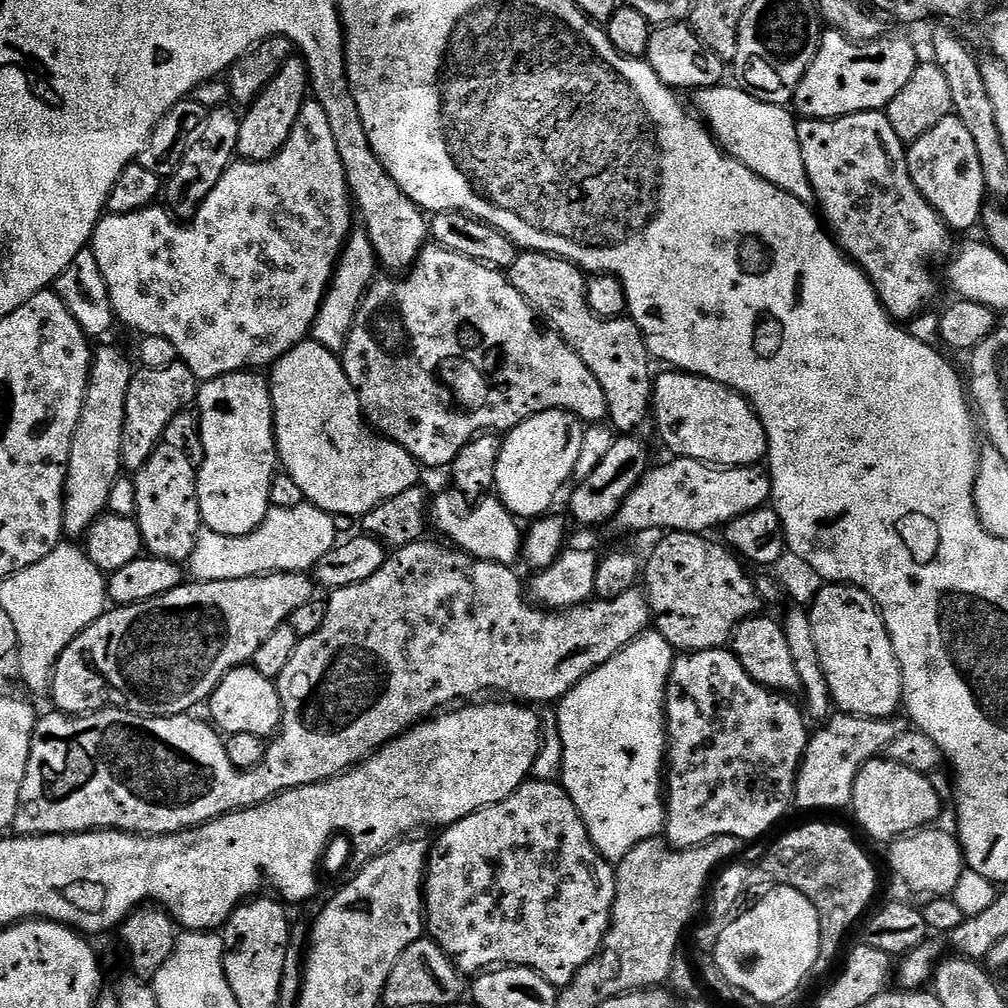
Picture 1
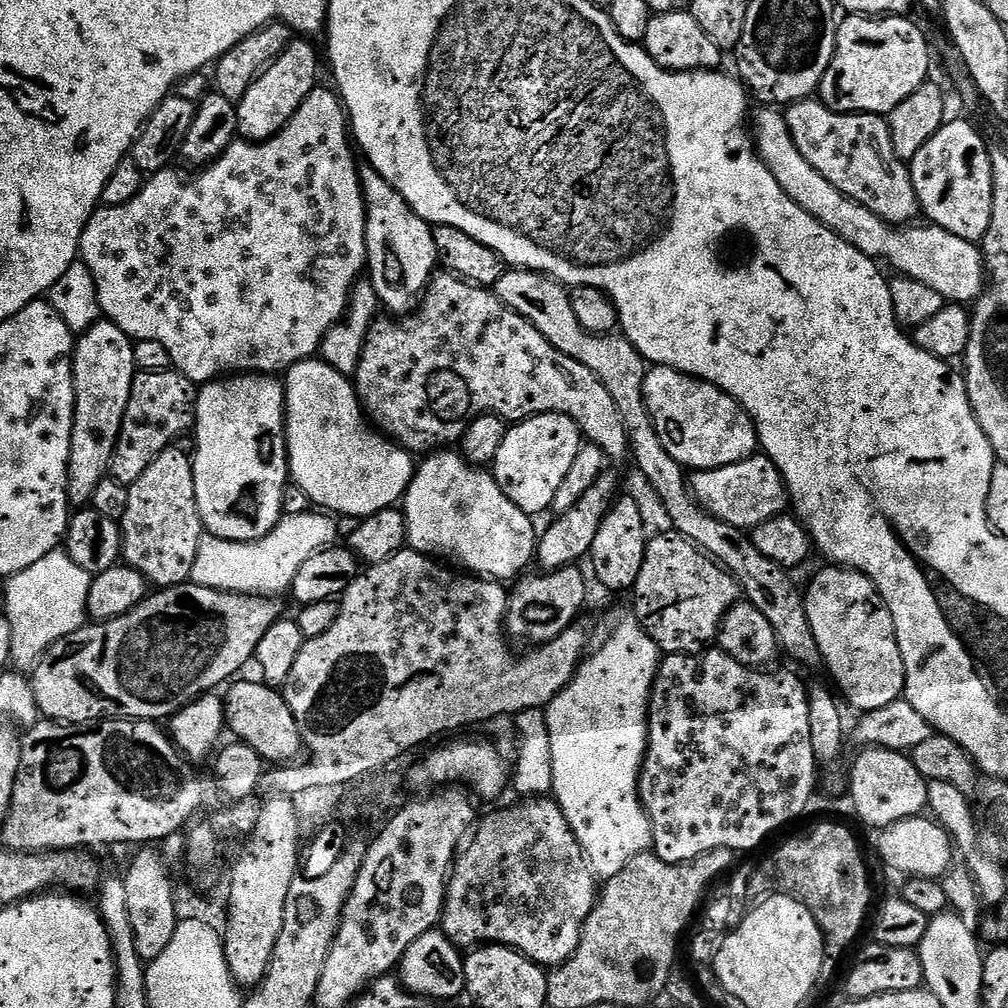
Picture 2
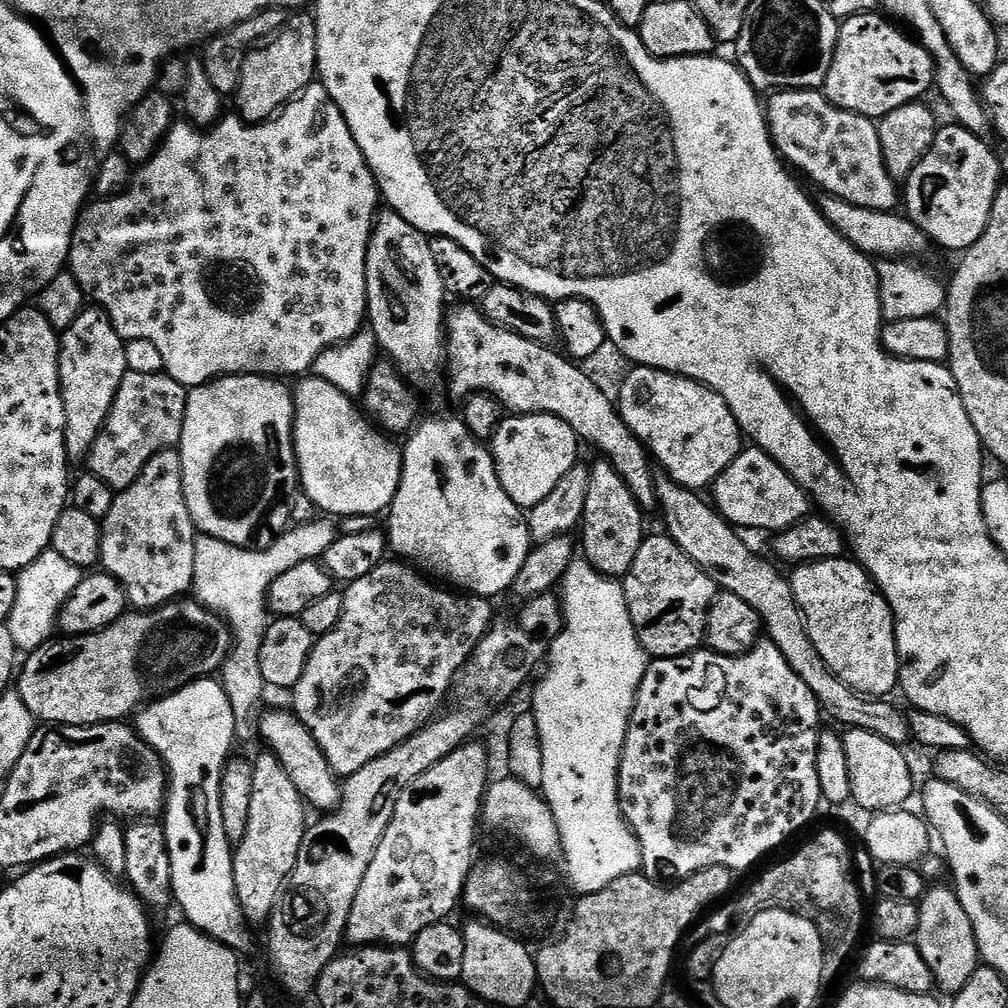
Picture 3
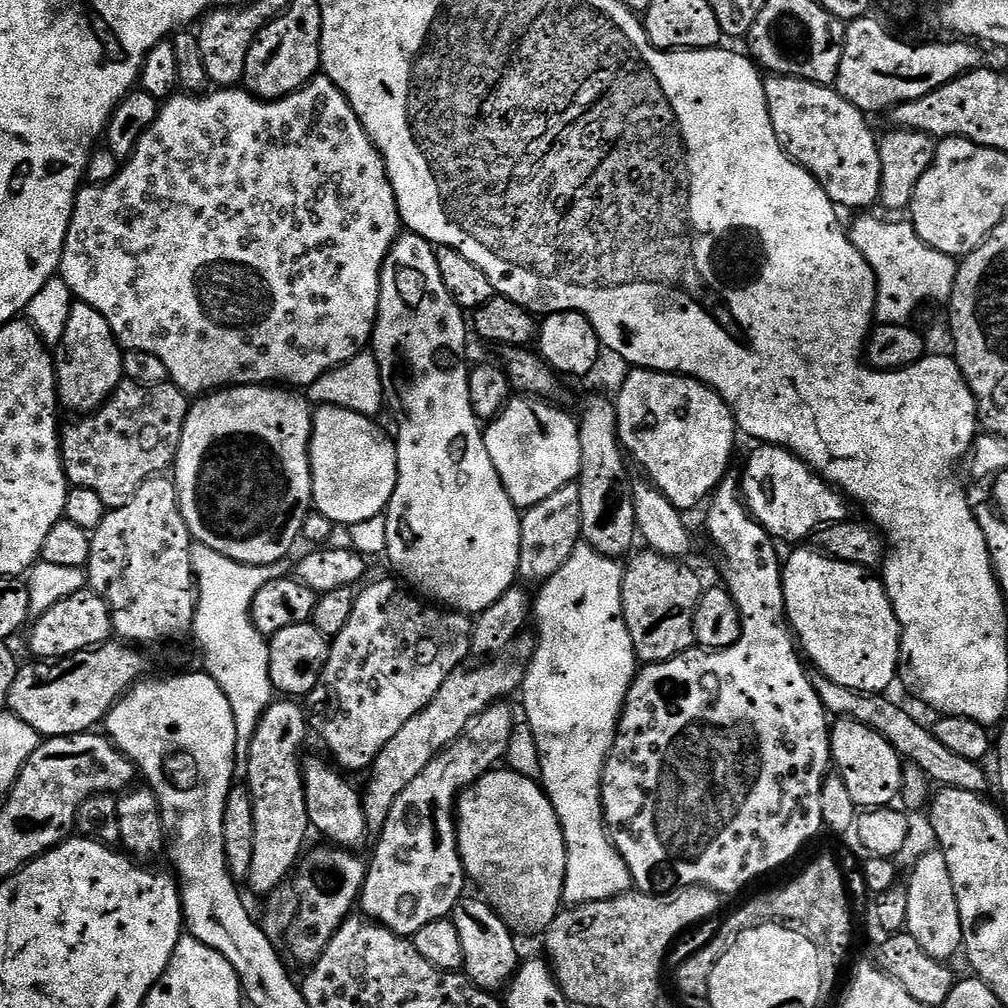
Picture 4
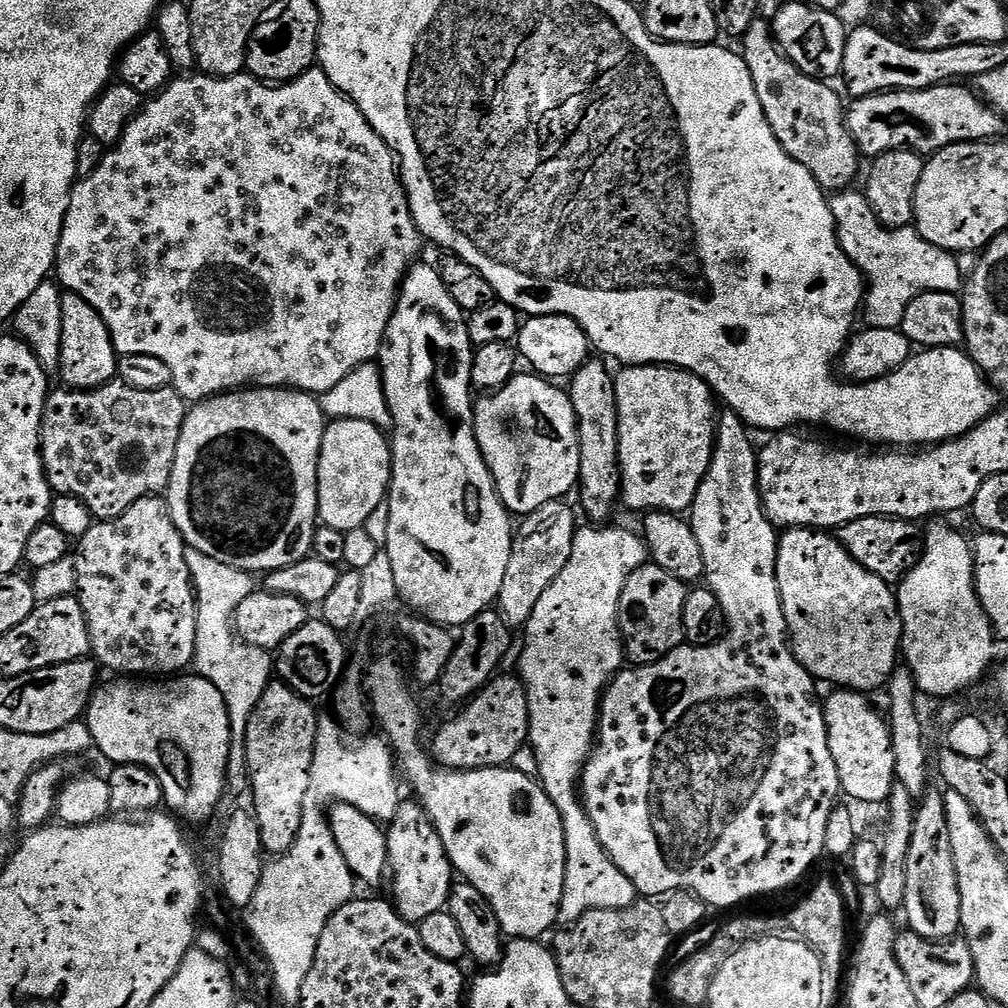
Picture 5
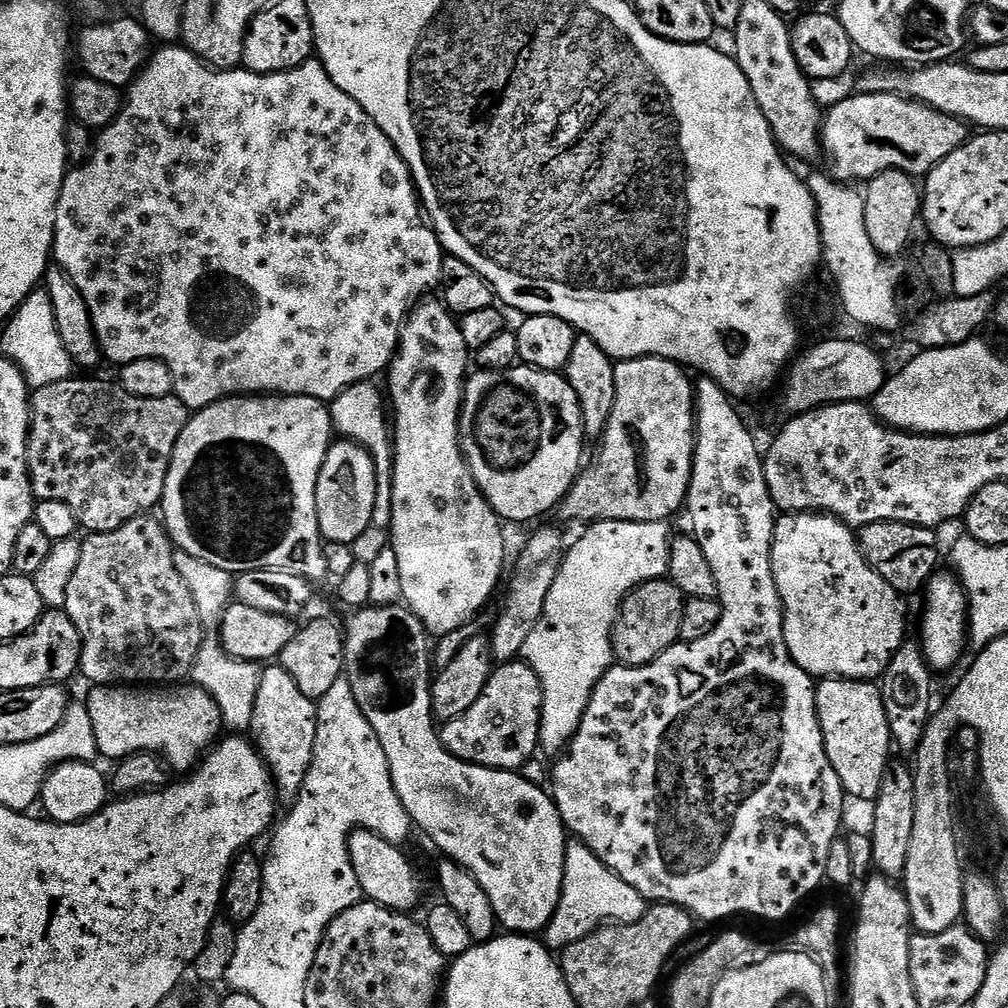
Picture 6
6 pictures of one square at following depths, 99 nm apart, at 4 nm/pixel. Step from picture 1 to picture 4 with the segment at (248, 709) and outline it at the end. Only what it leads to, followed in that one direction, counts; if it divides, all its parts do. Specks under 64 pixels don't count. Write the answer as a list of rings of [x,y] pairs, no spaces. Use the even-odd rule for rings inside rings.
[[[305,759],[303,761],[308,823],[315,831],[317,828],[328,839],[325,841],[329,845],[345,850],[359,849],[358,846],[363,842],[364,835],[369,835],[370,832],[364,818],[361,793],[357,789],[356,792],[352,789],[352,784],[348,781],[351,779],[347,775],[341,774],[331,763],[328,764],[323,764],[320,760]]]

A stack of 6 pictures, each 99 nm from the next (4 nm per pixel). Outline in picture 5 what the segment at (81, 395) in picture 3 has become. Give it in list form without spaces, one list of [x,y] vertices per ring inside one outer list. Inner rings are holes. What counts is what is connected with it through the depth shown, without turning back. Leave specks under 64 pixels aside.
[[[65,291],[62,298],[62,346],[58,376],[73,390],[100,388],[118,376],[116,347],[106,322],[102,322],[98,310],[94,310],[86,298],[70,291]]]

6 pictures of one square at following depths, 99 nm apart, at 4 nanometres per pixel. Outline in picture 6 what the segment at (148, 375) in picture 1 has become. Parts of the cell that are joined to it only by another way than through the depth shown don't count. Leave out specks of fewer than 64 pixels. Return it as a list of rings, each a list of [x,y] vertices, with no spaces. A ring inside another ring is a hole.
[[[69,378],[62,382],[54,382],[50,386],[42,386],[31,393],[32,401],[32,429],[28,431],[28,474],[32,478],[32,492],[37,501],[53,500],[54,502],[66,502],[70,510],[74,510],[77,525],[85,528],[85,533],[109,532],[118,530],[126,522],[143,516],[153,511],[152,507],[159,505],[164,499],[164,487],[166,486],[166,474],[170,470],[170,462],[174,454],[174,446],[187,426],[190,419],[190,409],[185,406],[180,397],[173,394],[166,398],[138,398],[130,394],[119,383],[108,380],[76,380]]]

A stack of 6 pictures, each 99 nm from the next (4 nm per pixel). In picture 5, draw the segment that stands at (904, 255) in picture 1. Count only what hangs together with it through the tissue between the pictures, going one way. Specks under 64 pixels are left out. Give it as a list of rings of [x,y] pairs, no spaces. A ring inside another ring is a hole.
[[[757,18],[752,24],[752,29],[742,37],[742,44],[742,55],[754,78],[758,102],[762,102],[766,122],[770,122],[770,130],[774,130],[774,138],[778,138],[782,150],[786,150],[790,158],[806,166],[806,170],[810,170],[810,174],[820,183],[825,193],[835,194],[847,189],[851,185],[848,183],[860,172],[862,157],[848,129],[845,101],[840,101],[840,96],[831,88],[831,83],[806,75],[802,70],[798,70],[798,66],[794,66],[794,62],[788,60],[774,43],[767,19],[764,21],[764,18]]]

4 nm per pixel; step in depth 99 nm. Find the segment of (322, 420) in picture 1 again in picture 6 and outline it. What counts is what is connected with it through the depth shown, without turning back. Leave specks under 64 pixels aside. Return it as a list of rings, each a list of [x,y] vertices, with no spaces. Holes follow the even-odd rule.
[[[343,438],[337,439],[322,462],[316,487],[316,509],[320,535],[327,542],[352,545],[364,530],[372,526],[376,501],[376,463],[360,444]]]

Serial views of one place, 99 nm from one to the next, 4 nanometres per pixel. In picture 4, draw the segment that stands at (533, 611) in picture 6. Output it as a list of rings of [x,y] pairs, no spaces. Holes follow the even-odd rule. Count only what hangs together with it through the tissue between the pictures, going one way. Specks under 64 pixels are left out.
[[[573,482],[554,490],[550,498],[542,498],[533,508],[523,513],[520,522],[520,561],[518,576],[529,585],[543,585],[560,569],[562,562],[574,554],[576,545],[581,543],[580,527],[582,526],[582,498],[579,483]]]

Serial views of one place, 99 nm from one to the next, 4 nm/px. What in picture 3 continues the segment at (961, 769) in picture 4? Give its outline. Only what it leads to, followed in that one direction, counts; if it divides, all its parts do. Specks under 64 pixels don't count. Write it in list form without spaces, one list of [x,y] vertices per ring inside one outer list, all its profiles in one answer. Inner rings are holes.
[[[667,478],[657,479],[656,501],[658,512],[665,516],[667,536],[680,547],[682,554],[698,562],[698,566],[706,570],[706,574],[710,574],[717,589],[738,594],[742,602],[754,606],[767,639],[771,640],[774,646],[778,646],[778,650],[782,650],[782,658],[786,658],[786,662],[790,662],[790,670],[794,670],[794,674],[798,674],[798,678],[806,682],[806,690],[814,694],[827,719],[829,716],[830,719],[837,720],[838,723],[844,724],[845,729],[857,728],[870,734],[878,734],[878,738],[886,738],[886,742],[891,744],[907,745],[910,733],[905,713],[900,713],[891,704],[891,699],[861,696],[853,688],[843,684],[828,669],[822,654],[818,654],[814,642],[808,636],[804,616],[794,598],[791,579],[787,575],[783,576],[771,559],[768,561],[755,556],[748,549],[747,542],[740,537],[743,535],[729,524],[707,499],[704,501],[700,496],[703,495],[699,491],[683,488]]]

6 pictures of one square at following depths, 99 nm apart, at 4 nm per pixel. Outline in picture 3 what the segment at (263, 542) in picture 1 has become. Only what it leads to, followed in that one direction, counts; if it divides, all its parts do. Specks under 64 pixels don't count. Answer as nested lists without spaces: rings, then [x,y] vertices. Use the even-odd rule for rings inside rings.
[[[317,518],[312,524],[298,524],[289,527],[283,536],[279,536],[269,548],[253,550],[252,548],[239,548],[230,546],[213,536],[197,535],[194,546],[194,578],[192,579],[192,592],[195,600],[203,608],[209,608],[216,613],[225,624],[228,625],[232,634],[232,651],[222,669],[222,683],[226,694],[232,703],[234,718],[236,719],[236,740],[256,740],[258,736],[258,711],[256,707],[260,699],[266,693],[266,685],[260,669],[260,651],[262,650],[262,638],[266,634],[270,623],[268,610],[268,591],[274,586],[274,580],[286,574],[286,570],[294,570],[307,560],[319,561],[330,546],[334,546],[338,535],[338,524],[332,518]]]

